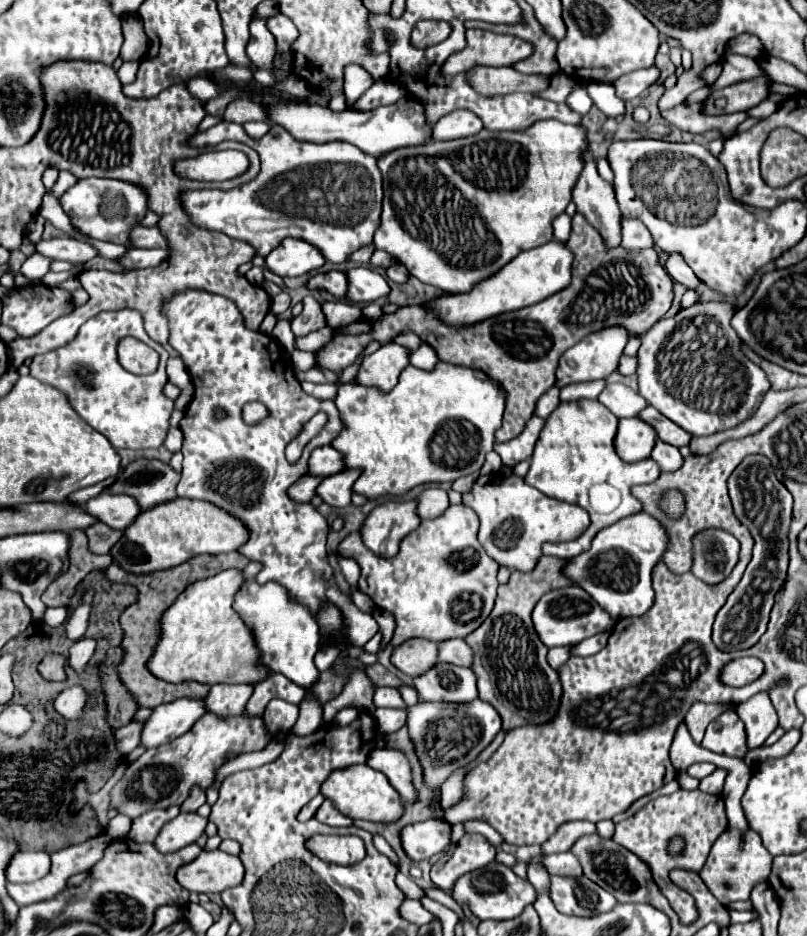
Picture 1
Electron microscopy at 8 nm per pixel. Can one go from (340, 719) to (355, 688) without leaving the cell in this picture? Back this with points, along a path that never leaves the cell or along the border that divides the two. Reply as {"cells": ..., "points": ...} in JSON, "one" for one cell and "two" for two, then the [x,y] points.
{"cells":"two","points":[[332,724],[332,722],[334,722],[336,714],[344,708],[354,707],[354,709],[358,709],[358,711],[360,711],[360,714]]}

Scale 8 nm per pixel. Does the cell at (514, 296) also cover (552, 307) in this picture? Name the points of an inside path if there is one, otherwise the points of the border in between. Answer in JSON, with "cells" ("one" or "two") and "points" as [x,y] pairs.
{"cells":"two","points":[[504,313],[535,305],[562,290]]}

